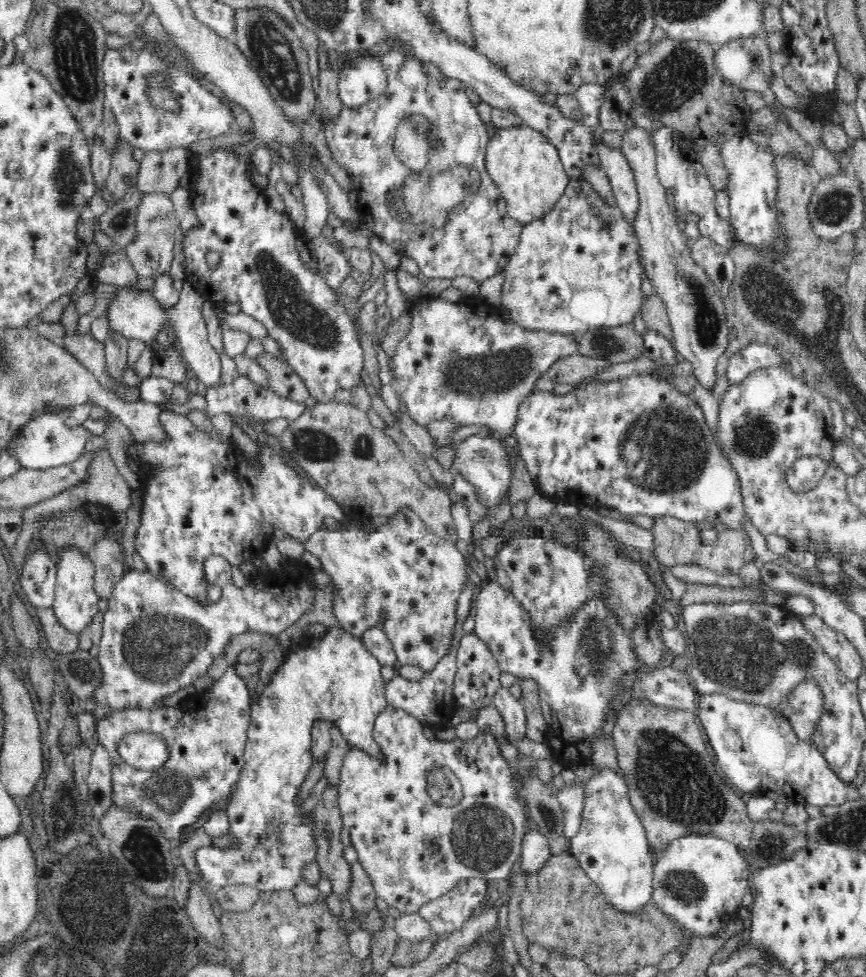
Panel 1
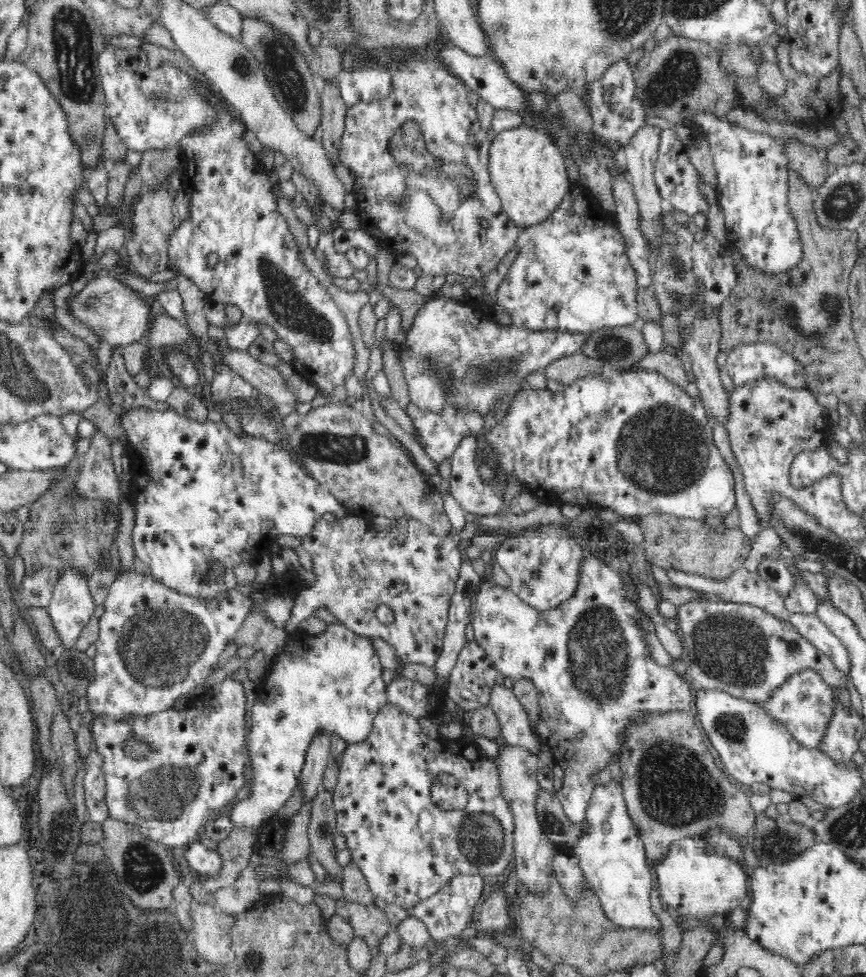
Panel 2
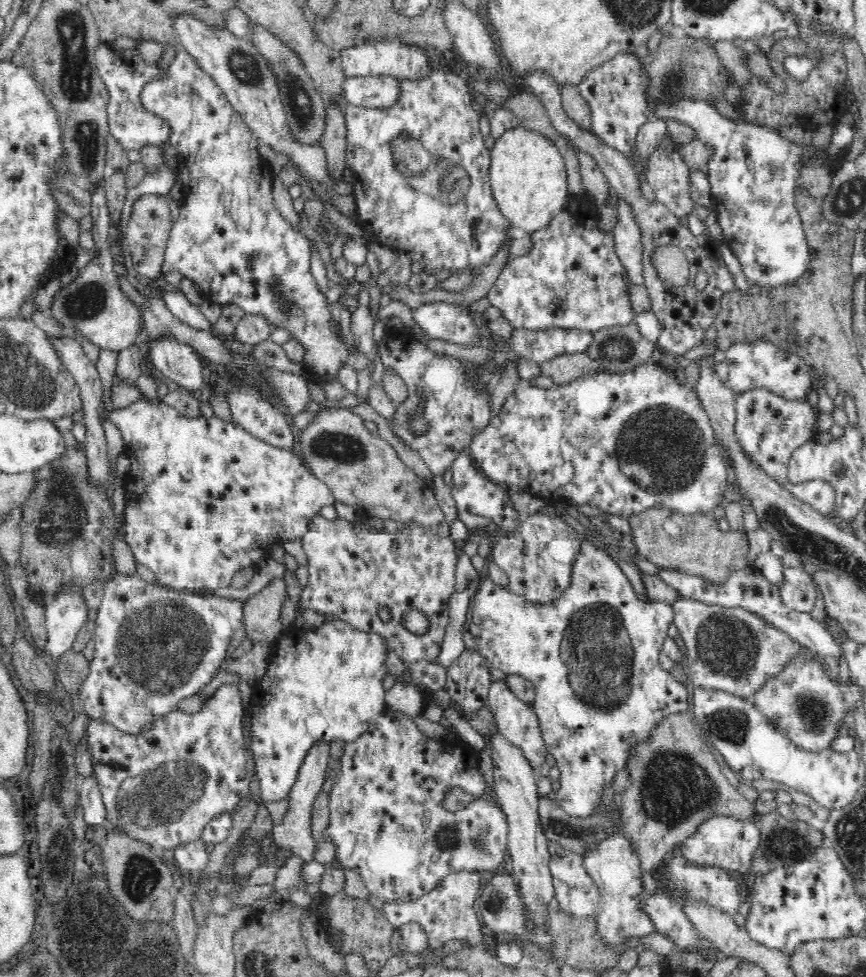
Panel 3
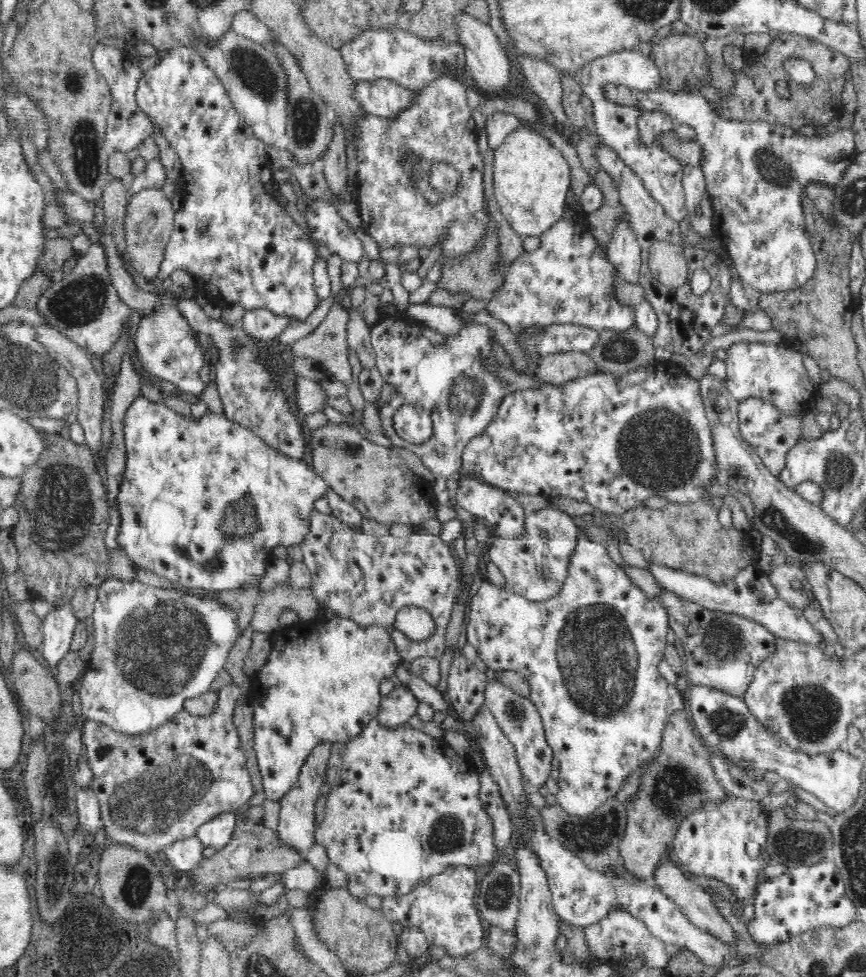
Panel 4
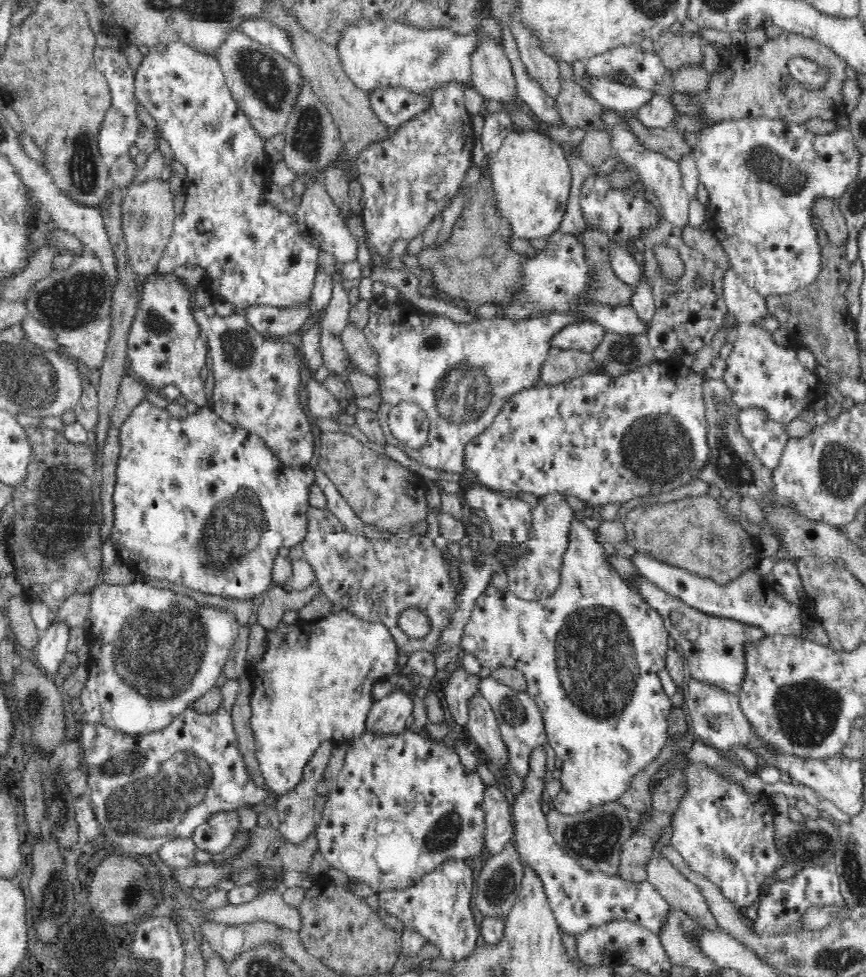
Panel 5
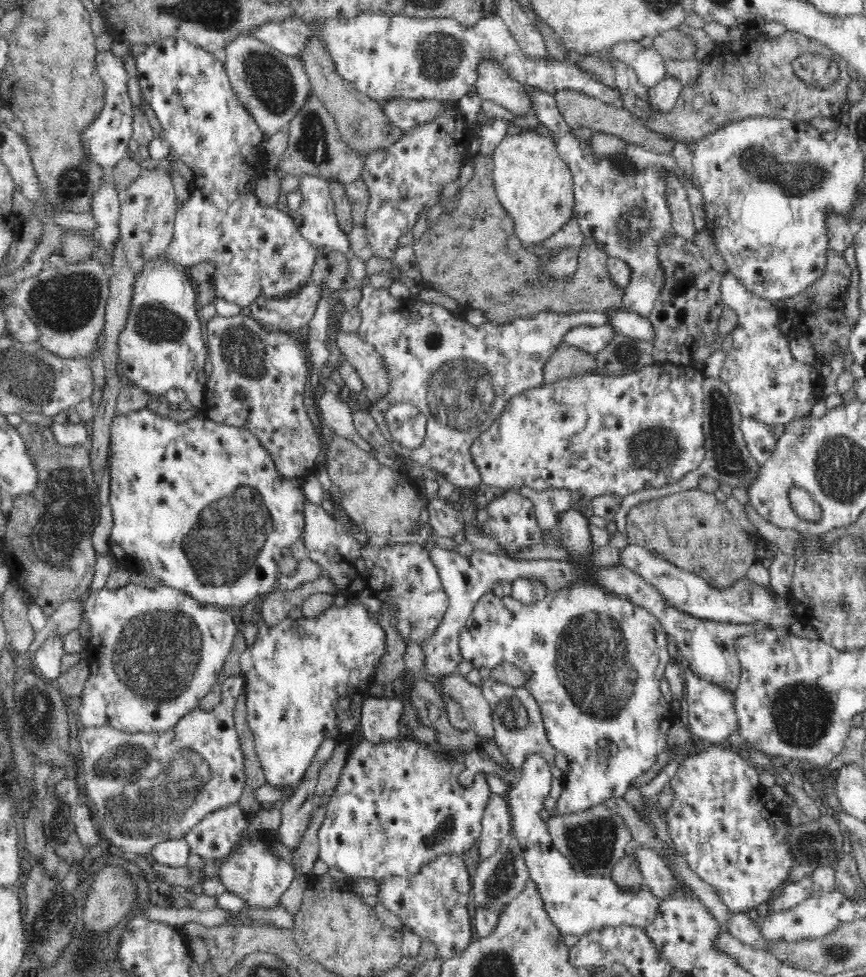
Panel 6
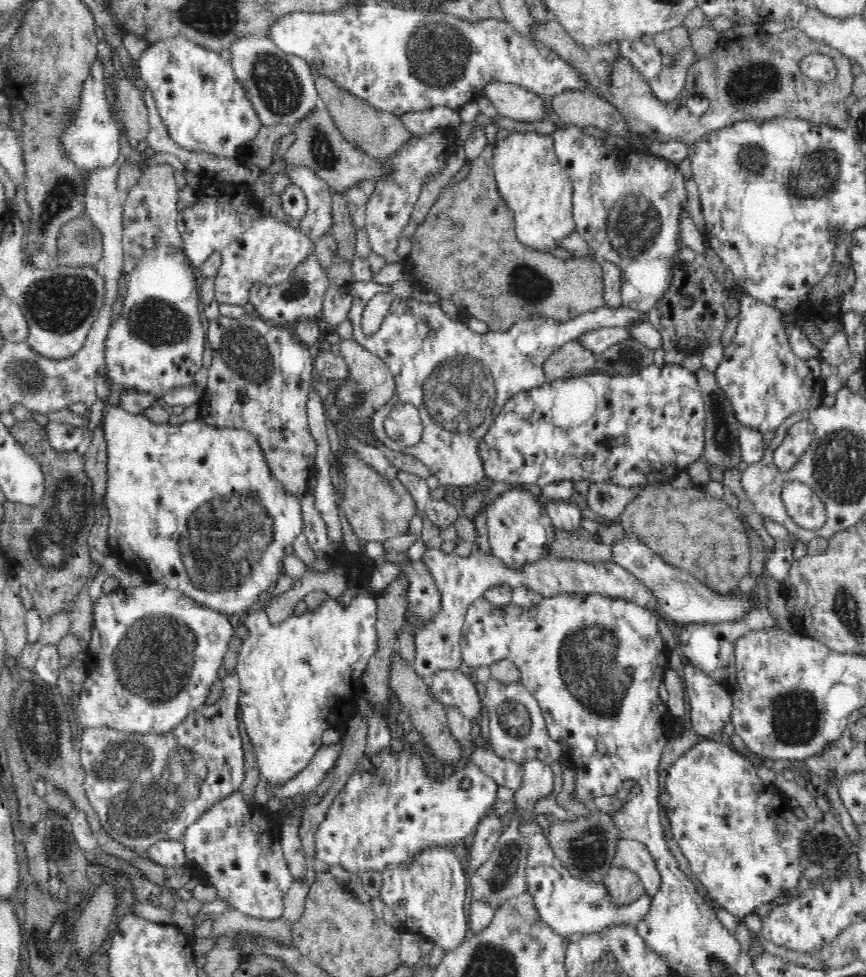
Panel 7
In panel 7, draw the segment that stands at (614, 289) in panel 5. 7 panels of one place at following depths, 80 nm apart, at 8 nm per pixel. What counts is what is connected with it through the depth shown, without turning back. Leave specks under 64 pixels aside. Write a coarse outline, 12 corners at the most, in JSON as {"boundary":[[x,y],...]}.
{"boundary":[[494,145],[403,266],[492,332],[604,306],[600,259],[516,236]]}

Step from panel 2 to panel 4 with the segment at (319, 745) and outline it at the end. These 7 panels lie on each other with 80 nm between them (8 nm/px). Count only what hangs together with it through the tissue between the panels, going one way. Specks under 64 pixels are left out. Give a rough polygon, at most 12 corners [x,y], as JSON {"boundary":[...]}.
{"boundary":[[332,745],[312,750],[278,801],[275,829],[302,852],[315,842],[315,809]]}

